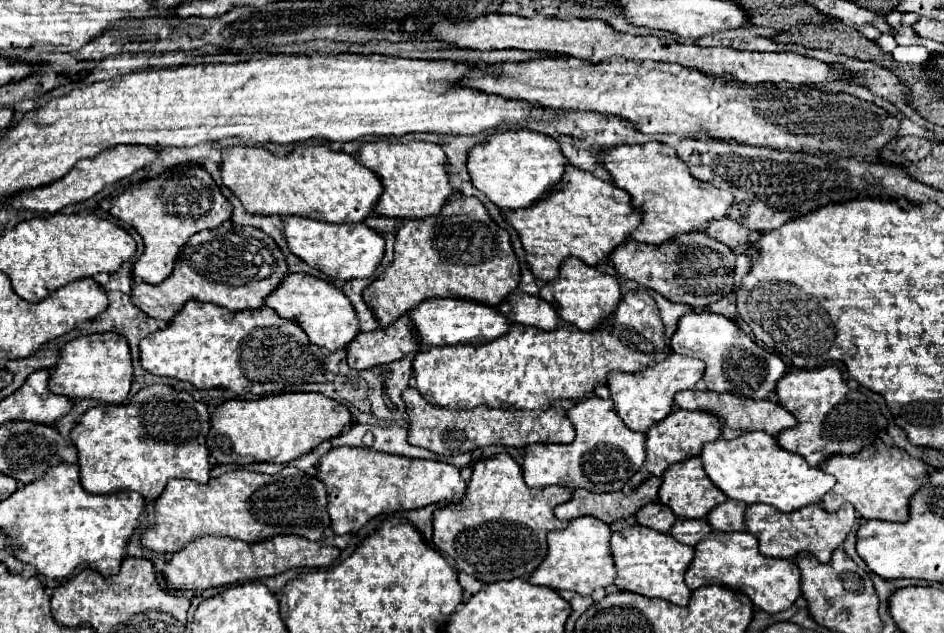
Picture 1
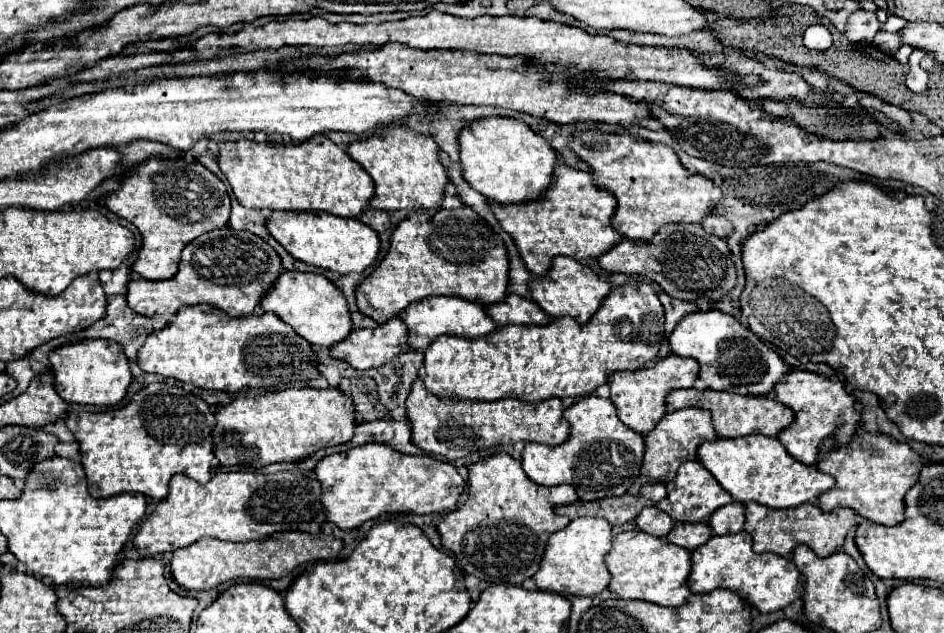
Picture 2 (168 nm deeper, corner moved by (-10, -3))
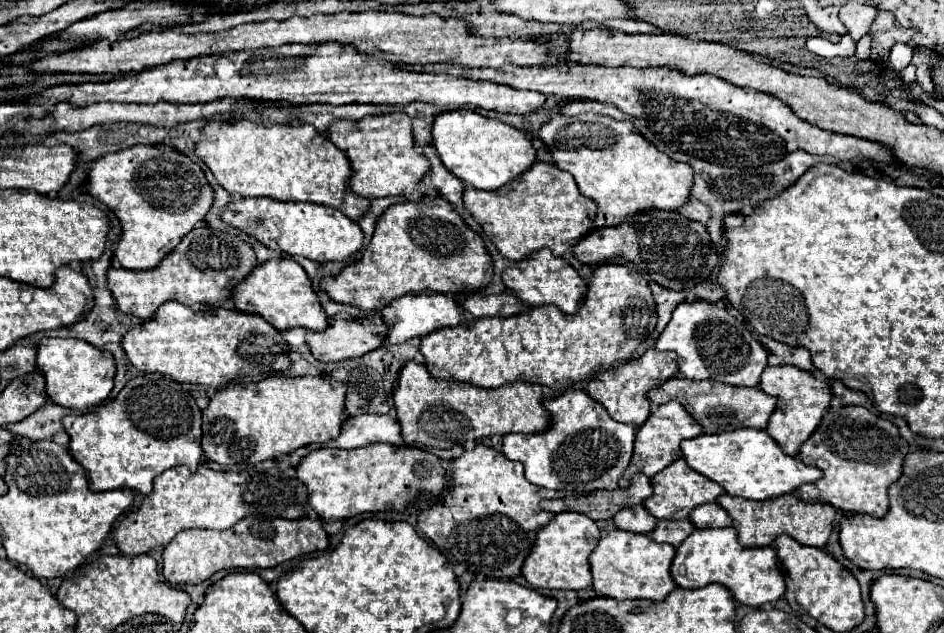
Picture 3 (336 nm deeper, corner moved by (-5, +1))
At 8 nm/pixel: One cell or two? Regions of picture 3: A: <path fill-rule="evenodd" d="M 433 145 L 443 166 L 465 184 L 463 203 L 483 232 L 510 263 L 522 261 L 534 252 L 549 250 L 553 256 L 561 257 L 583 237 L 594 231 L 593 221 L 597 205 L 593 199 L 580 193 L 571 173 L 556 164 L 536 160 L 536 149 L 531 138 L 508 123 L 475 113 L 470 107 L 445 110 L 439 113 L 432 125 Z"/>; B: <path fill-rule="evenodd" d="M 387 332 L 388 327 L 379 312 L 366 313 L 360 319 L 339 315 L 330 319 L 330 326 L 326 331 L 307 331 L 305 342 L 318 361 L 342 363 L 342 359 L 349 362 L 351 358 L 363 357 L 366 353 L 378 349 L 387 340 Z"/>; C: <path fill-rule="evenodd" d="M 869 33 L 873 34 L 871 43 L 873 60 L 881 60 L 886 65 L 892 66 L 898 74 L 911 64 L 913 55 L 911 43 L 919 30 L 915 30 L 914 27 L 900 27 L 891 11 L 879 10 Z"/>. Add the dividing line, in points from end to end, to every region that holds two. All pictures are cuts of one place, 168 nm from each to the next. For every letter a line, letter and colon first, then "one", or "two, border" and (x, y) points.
A: two, border (536, 161), (524, 172), (495, 190), (465, 186)
B: one
C: two, border (910, 44), (897, 42), (889, 51), (886, 62)

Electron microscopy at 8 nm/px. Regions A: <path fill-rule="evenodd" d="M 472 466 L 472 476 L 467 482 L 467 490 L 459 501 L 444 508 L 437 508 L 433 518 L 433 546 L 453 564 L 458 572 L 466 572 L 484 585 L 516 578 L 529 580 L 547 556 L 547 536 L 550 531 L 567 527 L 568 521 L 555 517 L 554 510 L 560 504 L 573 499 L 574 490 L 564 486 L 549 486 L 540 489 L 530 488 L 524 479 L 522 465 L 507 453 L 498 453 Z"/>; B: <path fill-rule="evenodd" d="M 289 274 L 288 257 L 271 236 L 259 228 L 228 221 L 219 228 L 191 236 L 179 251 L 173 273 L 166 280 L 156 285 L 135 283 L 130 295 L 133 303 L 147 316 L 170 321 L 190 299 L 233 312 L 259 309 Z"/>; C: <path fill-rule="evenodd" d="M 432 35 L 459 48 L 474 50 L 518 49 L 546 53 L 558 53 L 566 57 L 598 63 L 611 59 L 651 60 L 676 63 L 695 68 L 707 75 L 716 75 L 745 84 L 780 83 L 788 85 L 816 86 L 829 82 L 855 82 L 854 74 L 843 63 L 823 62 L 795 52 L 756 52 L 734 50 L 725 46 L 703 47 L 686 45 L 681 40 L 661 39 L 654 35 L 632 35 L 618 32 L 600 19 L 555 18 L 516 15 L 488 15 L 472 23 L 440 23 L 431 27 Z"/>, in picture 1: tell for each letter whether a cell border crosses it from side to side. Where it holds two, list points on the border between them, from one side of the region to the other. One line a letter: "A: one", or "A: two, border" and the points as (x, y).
A: one
B: one
C: one

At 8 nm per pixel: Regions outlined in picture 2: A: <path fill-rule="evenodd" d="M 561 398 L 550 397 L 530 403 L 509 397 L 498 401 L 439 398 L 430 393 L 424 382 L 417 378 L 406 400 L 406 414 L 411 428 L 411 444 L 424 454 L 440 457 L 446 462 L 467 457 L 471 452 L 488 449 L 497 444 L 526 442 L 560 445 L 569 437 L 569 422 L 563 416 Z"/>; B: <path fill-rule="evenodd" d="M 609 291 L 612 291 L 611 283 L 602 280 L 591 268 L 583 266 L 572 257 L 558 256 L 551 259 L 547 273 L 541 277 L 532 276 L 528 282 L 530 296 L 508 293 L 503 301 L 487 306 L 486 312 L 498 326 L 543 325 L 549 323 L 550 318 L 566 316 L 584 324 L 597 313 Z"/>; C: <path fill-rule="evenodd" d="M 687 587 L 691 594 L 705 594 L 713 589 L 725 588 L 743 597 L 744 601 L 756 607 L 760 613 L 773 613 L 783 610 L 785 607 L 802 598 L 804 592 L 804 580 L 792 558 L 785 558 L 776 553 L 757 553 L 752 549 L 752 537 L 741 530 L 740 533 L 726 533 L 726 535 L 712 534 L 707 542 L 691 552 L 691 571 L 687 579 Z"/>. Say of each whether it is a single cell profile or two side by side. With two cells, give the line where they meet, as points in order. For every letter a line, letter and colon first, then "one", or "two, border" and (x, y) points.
A: one
B: two, border (529, 297), (540, 307), (550, 317)
C: one

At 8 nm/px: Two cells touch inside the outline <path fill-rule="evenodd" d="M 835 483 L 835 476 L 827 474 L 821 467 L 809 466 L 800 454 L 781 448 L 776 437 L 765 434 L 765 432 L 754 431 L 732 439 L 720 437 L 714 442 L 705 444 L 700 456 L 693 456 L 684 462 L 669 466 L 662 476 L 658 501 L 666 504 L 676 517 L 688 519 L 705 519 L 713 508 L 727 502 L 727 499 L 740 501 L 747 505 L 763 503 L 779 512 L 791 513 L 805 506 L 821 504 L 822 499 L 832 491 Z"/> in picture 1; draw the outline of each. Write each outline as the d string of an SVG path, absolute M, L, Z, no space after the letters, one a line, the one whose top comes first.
M761 431L747 432L732 439L720 437L705 444L700 457L707 476L728 499L747 505L767 504L782 513L821 504L836 483L835 476L827 474L821 467L809 466L800 454L784 450L776 437Z
M693 456L684 462L669 466L663 473L658 497L659 503L666 504L676 517L688 519L705 519L713 508L727 502L728 499L707 476L700 456Z

